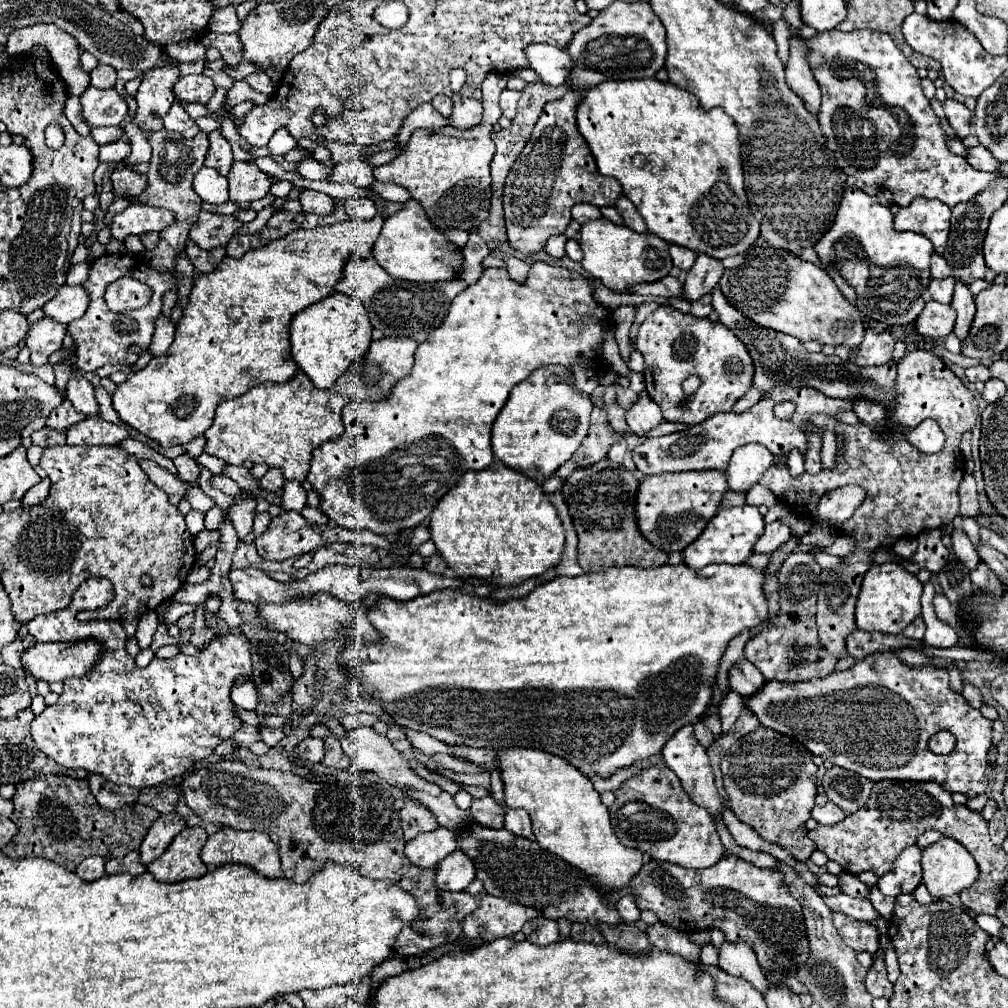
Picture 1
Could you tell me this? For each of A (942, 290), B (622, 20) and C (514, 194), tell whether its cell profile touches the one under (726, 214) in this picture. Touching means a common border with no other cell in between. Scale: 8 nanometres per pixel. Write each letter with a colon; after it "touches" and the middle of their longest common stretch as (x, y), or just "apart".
A: apart
B: touches (619, 79)
C: touches (591, 150)

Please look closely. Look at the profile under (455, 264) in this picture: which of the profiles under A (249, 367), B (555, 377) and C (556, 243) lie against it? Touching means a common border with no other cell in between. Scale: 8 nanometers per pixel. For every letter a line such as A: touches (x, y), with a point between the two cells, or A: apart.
A: touches (377, 236)
B: apart
C: apart

